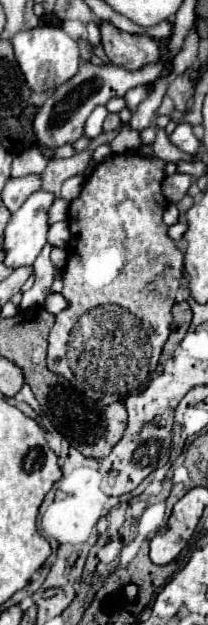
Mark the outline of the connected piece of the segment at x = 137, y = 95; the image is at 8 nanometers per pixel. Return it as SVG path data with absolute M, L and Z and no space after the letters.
M147 87L129 89L129 93L125 93L125 105L127 105L127 109L135 111L135 107L137 107L145 97L149 97L149 89L147 89Z

